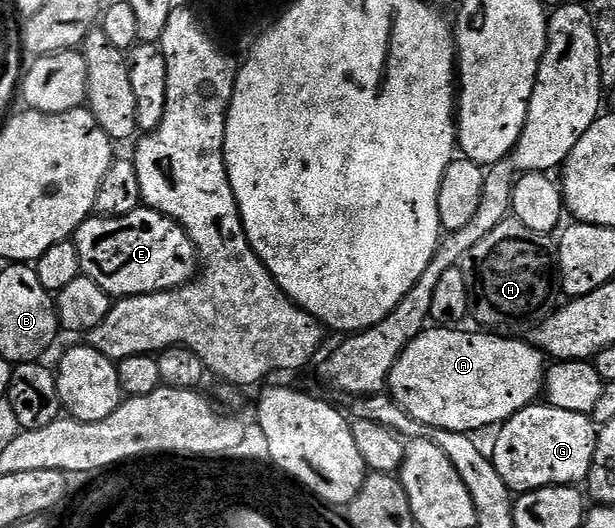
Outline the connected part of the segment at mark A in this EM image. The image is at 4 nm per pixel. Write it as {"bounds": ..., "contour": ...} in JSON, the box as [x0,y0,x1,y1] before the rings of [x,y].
{"bounds":[387,328,546,434],"contour":[[[425,328],[398,356],[388,377],[387,393],[418,424],[442,428],[450,432],[472,434],[487,426],[499,427],[533,405],[541,397],[546,373],[546,358],[531,341],[519,342],[516,336],[501,336],[496,332],[471,334],[465,328]]]}

